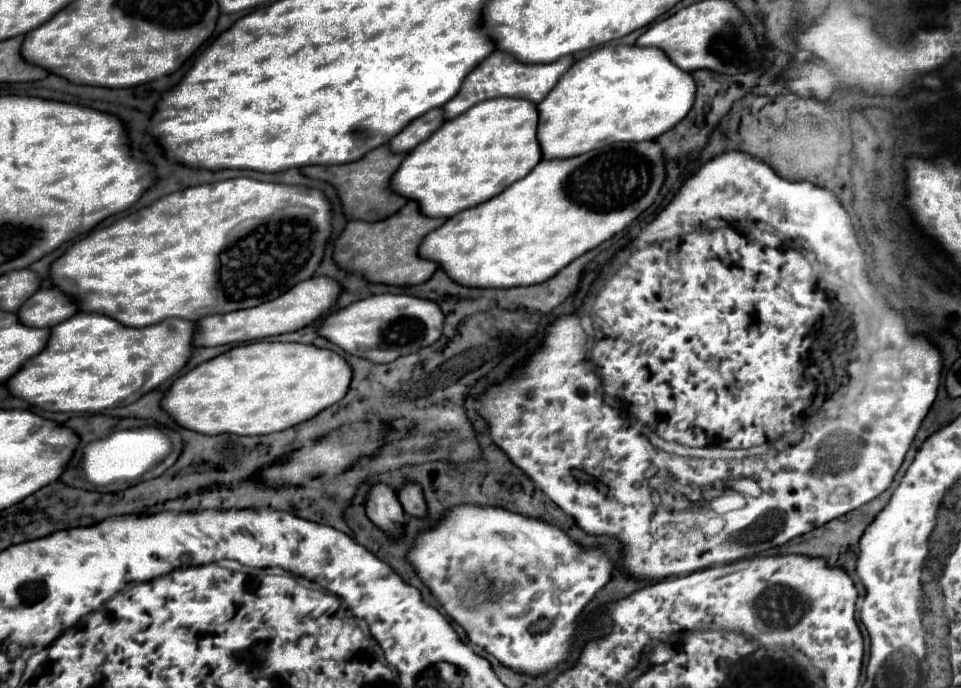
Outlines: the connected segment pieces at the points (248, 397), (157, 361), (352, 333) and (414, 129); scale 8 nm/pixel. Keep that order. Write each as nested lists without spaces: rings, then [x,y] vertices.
[[[258,341],[234,347],[210,361],[200,363],[186,375],[178,377],[162,397],[160,407],[178,427],[202,435],[220,435],[220,433],[268,435],[274,431],[290,429],[318,415],[334,401],[340,401],[342,391],[346,391],[348,385],[350,385],[350,365],[330,349],[318,349],[314,345],[300,343]]]
[[[76,313],[68,321],[62,321],[50,329],[46,349],[42,349],[38,357],[26,361],[26,365],[22,365],[22,369],[18,369],[18,373],[6,381],[6,389],[12,397],[20,397],[34,407],[52,413],[102,413],[104,409],[130,405],[144,393],[174,377],[186,365],[194,349],[192,327],[194,323],[186,319],[166,319],[152,327],[134,329],[124,327],[118,321],[114,323],[114,319],[100,313]]]
[[[372,295],[350,303],[322,319],[316,333],[326,341],[338,345],[350,355],[368,359],[372,363],[392,363],[398,357],[416,353],[440,339],[444,315],[434,301],[412,295]]]
[[[432,109],[430,113],[414,119],[406,129],[402,129],[402,133],[398,133],[398,137],[388,143],[388,147],[392,149],[392,153],[408,153],[418,143],[428,139],[442,123],[442,109]]]

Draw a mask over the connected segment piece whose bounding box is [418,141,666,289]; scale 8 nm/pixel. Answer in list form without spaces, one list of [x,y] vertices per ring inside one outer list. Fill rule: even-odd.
[[[656,141],[618,143],[570,159],[540,161],[522,181],[516,181],[482,205],[460,211],[434,233],[428,233],[422,247],[418,247],[418,255],[434,261],[454,283],[462,283],[464,287],[508,289],[536,285],[554,277],[576,257],[624,231],[654,203],[664,177],[662,147]]]

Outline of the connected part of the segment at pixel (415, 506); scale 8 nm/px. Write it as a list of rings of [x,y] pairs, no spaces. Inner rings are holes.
[[[406,483],[398,491],[398,499],[400,499],[400,503],[408,515],[414,515],[414,517],[426,515],[426,501],[422,497],[422,489],[418,489],[418,483],[414,483],[414,485]]]

